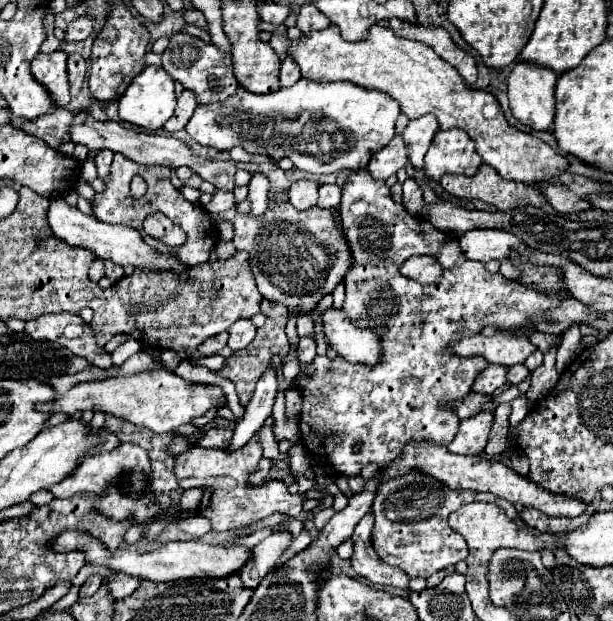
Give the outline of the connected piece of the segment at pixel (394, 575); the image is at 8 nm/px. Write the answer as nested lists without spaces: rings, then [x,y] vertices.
[[[366,514],[360,524],[356,524],[354,534],[352,534],[352,542],[354,542],[354,556],[352,556],[352,568],[356,570],[356,574],[372,584],[380,584],[380,586],[396,586],[396,588],[404,588],[408,584],[408,576],[396,568],[396,566],[388,566],[380,560],[380,556],[376,556],[372,544],[370,544],[370,532],[374,526],[374,516]]]

